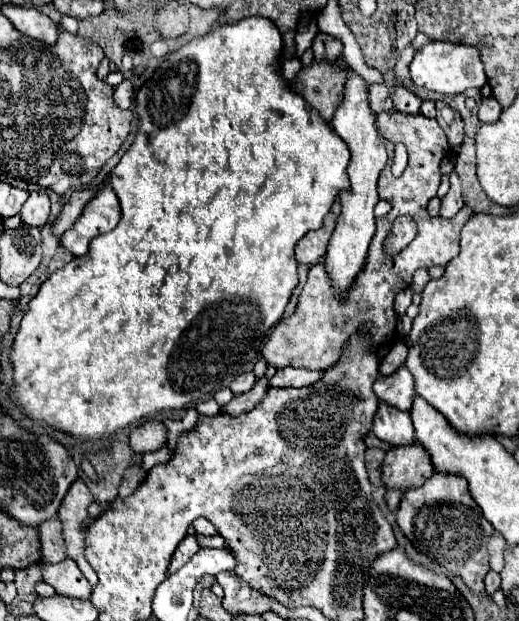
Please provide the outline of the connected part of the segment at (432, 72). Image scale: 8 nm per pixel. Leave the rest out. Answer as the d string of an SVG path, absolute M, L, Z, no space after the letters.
M429 40L411 62L411 78L415 86L429 88L439 94L461 94L467 88L483 88L485 86L485 72L479 52L471 44L457 44L445 40Z

